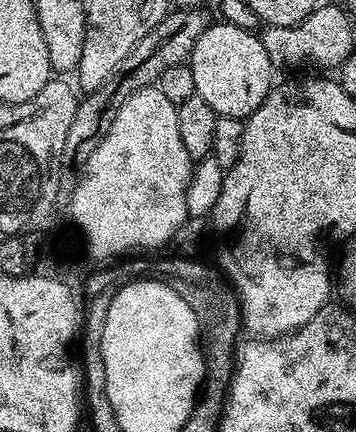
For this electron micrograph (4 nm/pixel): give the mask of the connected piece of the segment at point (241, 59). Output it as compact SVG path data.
M223 21L213 22L202 37L198 37L190 56L190 66L196 94L216 111L217 116L247 120L274 86L274 68L263 48L261 36Z

